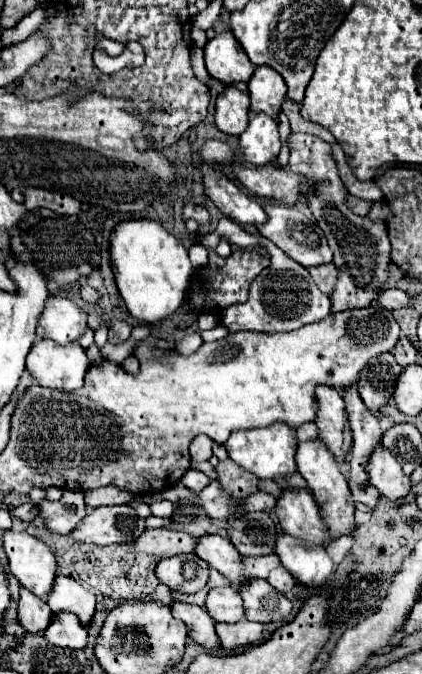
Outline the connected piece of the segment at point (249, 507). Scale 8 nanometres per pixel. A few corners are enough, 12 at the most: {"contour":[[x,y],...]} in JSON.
{"contour":[[263,491],[253,493],[243,505],[245,511],[275,509],[277,499]]}

